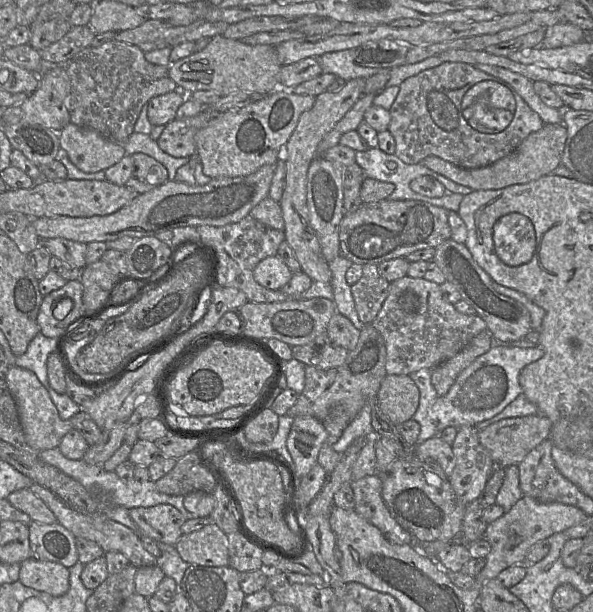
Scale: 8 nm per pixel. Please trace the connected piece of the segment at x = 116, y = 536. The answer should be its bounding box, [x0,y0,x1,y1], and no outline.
[29,482,156,568]

